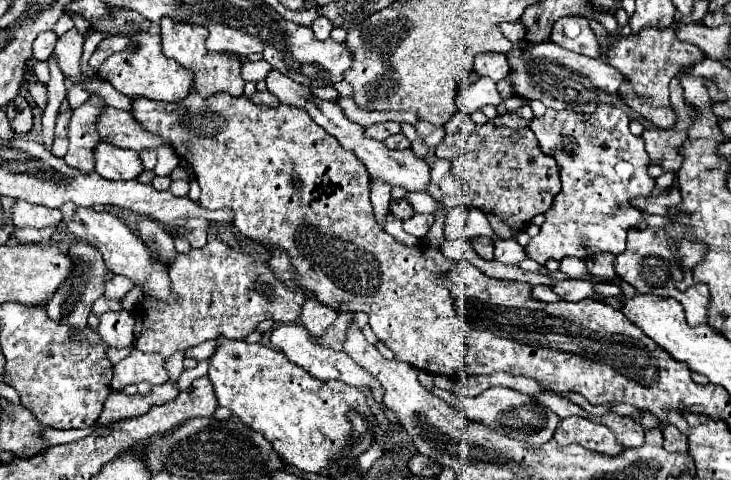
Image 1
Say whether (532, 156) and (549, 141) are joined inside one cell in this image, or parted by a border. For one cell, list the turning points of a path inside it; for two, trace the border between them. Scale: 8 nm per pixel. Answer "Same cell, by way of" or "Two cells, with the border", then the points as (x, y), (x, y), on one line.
Two cells, with the border (535, 116), (535, 119), (530, 123), (530, 129), (534, 132), (540, 149), (546, 155), (554, 158), (558, 164), (561, 184)

